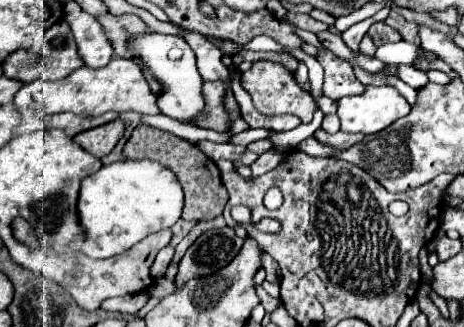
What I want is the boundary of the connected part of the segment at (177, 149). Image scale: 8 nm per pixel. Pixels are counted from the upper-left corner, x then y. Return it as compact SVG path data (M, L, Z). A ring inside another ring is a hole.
M139 124L123 148L123 158L133 158L133 160L149 158L149 160L163 164L171 172L175 172L175 176L185 192L185 206L183 206L183 214L181 214L183 220L203 222L203 220L213 220L223 212L225 202L227 202L227 192L221 184L219 168L195 144L181 140L169 132L157 130L153 126ZM215 180L217 180L217 186L215 186Z

